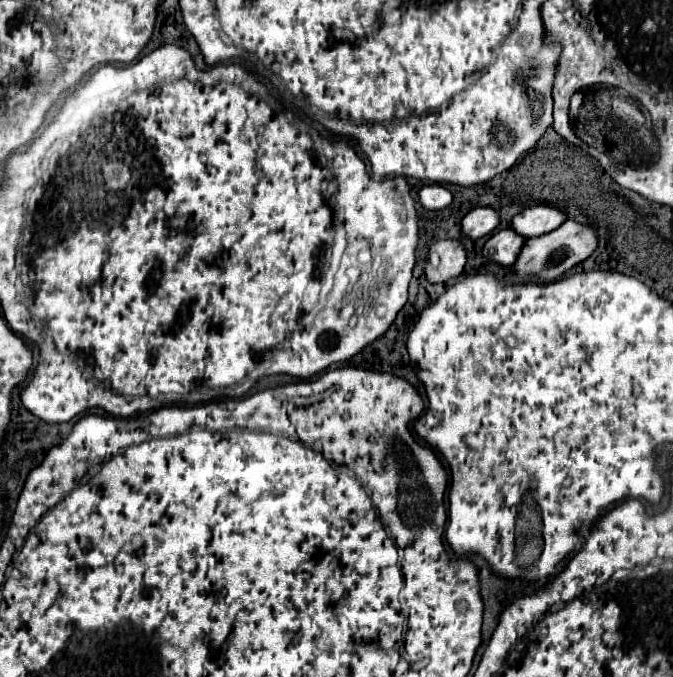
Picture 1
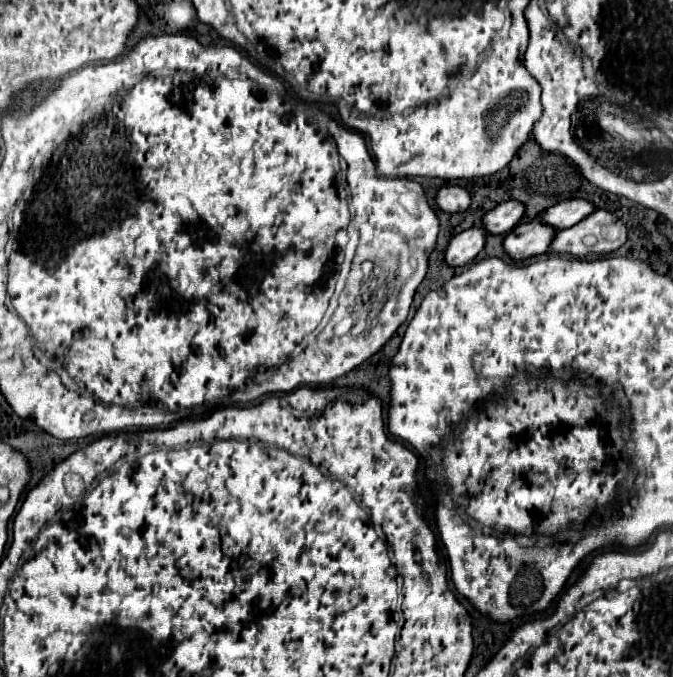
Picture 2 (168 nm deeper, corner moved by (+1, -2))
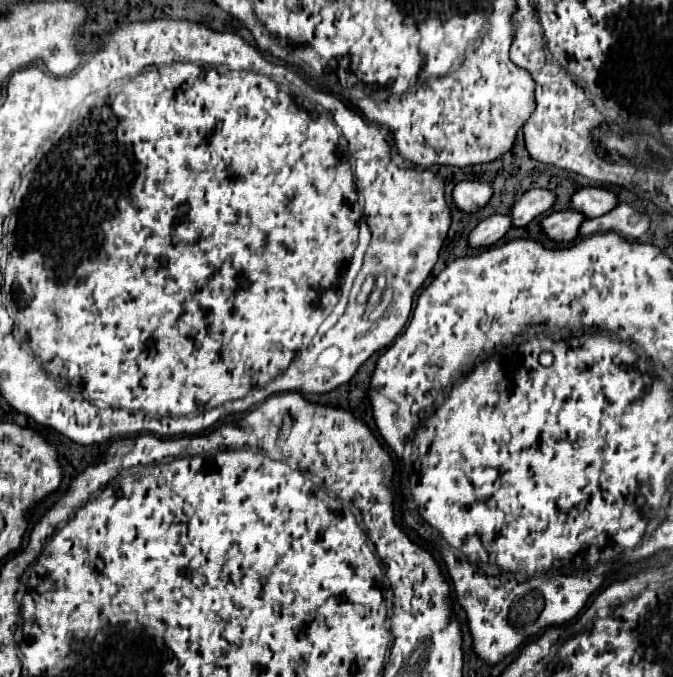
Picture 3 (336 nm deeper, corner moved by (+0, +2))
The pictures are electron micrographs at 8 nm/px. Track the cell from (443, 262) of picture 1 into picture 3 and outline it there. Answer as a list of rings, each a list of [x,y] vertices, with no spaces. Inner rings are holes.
[[[492,215],[474,227],[474,231],[470,233],[470,245],[490,247],[498,243],[510,231],[510,227],[512,227],[510,215]]]

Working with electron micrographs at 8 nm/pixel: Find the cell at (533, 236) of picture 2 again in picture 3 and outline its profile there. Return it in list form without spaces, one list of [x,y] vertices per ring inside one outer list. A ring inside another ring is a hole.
[[[558,211],[544,217],[542,229],[552,241],[574,241],[584,221],[586,215],[582,215],[580,211]]]

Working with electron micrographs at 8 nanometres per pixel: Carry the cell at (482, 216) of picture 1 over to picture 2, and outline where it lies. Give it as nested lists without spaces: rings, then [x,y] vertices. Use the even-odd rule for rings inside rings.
[[[519,201],[499,203],[495,209],[491,209],[489,213],[485,213],[483,227],[491,235],[509,233],[519,223],[519,219],[523,217],[523,213],[525,213],[525,205],[521,205]]]

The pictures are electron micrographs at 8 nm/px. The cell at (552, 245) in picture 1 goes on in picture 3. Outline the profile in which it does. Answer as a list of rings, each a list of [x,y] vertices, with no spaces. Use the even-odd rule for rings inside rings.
[[[620,203],[614,211],[610,211],[610,215],[602,215],[582,223],[580,237],[614,231],[626,239],[638,239],[648,231],[648,227],[650,227],[650,217],[646,213],[640,213],[626,203]]]

